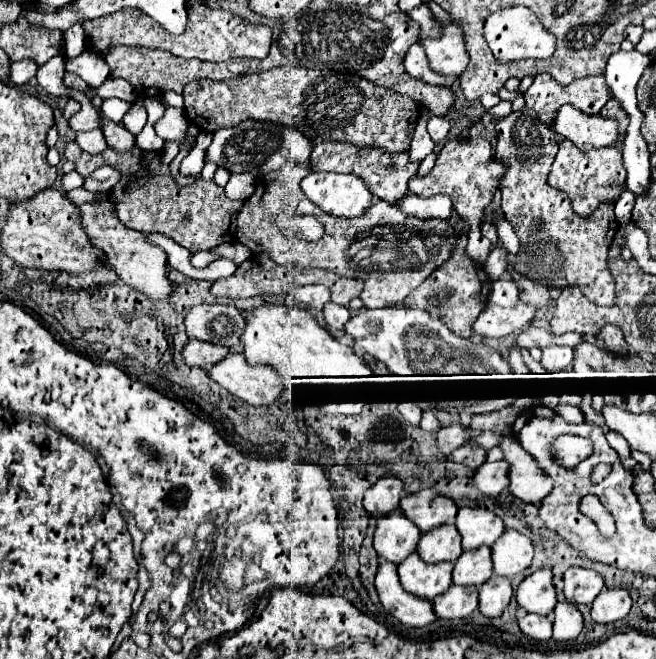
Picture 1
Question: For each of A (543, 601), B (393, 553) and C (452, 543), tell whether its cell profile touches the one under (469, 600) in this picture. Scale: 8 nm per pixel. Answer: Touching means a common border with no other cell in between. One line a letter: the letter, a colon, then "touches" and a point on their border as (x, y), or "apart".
A: apart
B: apart
C: apart

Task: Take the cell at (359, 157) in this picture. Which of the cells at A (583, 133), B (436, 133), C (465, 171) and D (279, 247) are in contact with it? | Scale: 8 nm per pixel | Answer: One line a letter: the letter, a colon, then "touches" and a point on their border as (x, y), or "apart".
A: apart
B: apart
C: touches (407, 183)
D: touches (386, 200)

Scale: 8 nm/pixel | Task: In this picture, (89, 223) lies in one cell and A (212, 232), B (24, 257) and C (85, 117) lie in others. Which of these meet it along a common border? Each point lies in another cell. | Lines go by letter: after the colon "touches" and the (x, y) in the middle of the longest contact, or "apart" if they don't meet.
A: touches (121, 220)
B: touches (88, 237)
C: apart

